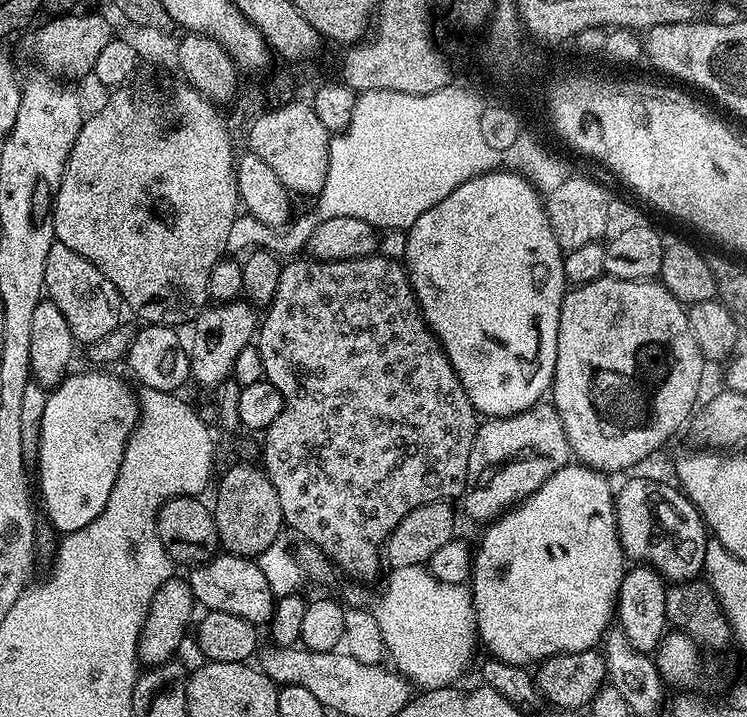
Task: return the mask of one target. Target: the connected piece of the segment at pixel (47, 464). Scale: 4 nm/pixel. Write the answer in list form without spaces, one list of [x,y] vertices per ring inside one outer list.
[[[104,370],[88,371],[92,372],[71,373],[51,389],[40,423],[36,451],[38,484],[46,516],[60,534],[80,530],[100,516],[117,480],[125,446],[139,420],[139,399],[124,381],[104,373],[107,372]]]

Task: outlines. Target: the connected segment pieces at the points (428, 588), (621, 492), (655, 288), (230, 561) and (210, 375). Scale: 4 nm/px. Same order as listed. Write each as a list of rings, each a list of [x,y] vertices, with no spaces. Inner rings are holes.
[[[402,566],[387,573],[388,581],[380,592],[374,605],[378,627],[384,639],[387,655],[392,660],[395,671],[407,676],[417,689],[450,688],[468,668],[472,660],[472,651],[478,648],[476,634],[476,611],[472,605],[472,593],[463,584],[440,582],[429,574],[424,566]]]
[[[628,478],[614,496],[616,529],[625,557],[648,565],[671,583],[697,579],[704,571],[710,539],[704,520],[688,497],[671,483]]]
[[[605,274],[599,276],[597,280],[575,285],[571,290],[565,291],[564,301],[560,307],[558,354],[550,389],[550,403],[558,410],[558,414],[562,418],[562,426],[566,430],[566,438],[572,447],[573,457],[588,468],[595,468],[597,472],[613,474],[612,472],[627,473],[642,458],[661,451],[665,447],[663,444],[684,423],[684,427],[689,423],[690,417],[697,407],[696,395],[700,392],[700,379],[704,376],[704,364],[706,365],[706,357],[700,353],[698,342],[694,342],[694,334],[690,334],[685,305],[674,297],[659,279],[623,280]]]
[[[217,554],[205,564],[195,565],[186,576],[195,603],[201,609],[226,614],[238,614],[257,626],[267,625],[272,619],[274,597],[259,563],[247,556]]]
[[[247,299],[216,302],[204,309],[190,328],[190,355],[192,357],[191,379],[197,380],[204,388],[219,389],[223,382],[231,377],[234,370],[234,358],[242,354],[247,344],[253,343],[258,332],[258,312]]]

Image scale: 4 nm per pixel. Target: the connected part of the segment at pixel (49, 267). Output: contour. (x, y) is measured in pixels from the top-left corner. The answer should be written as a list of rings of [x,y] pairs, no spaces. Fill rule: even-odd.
[[[53,242],[50,246],[50,254],[46,254],[44,290],[47,299],[52,300],[58,310],[62,310],[66,326],[70,326],[72,336],[81,345],[98,342],[98,338],[106,338],[110,330],[121,327],[122,301],[114,282],[110,282],[110,278],[106,278],[106,274],[102,274],[94,262],[86,262],[82,254],[74,254],[70,246],[59,242]]]

